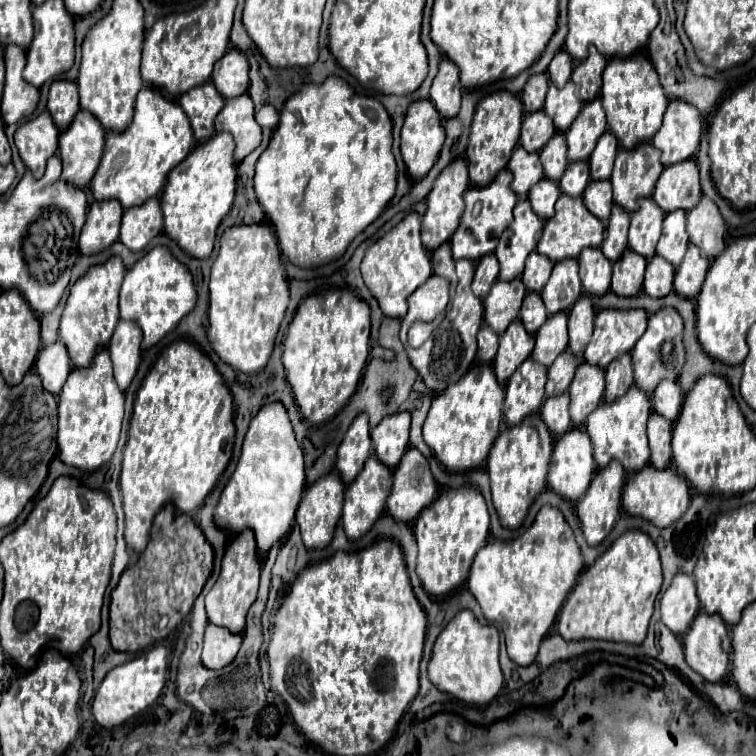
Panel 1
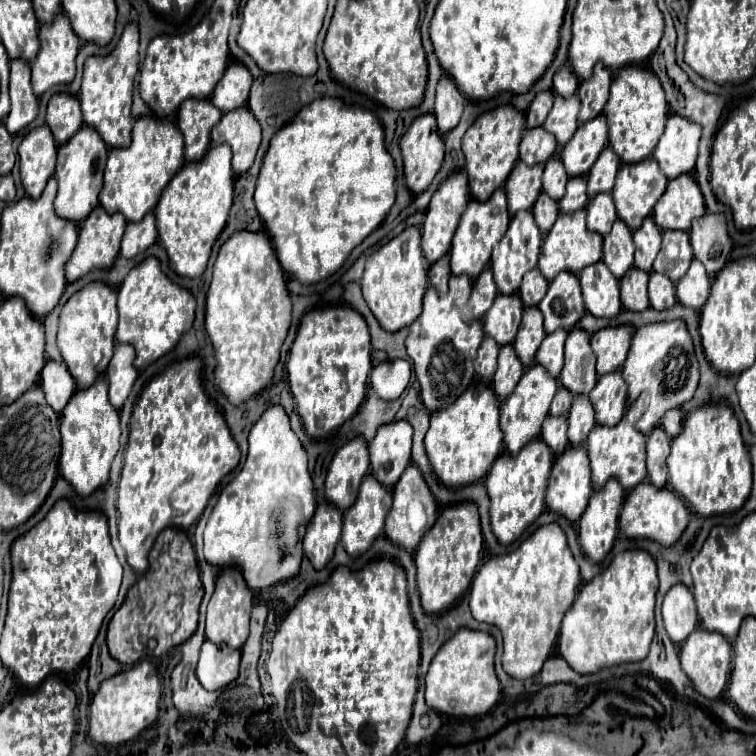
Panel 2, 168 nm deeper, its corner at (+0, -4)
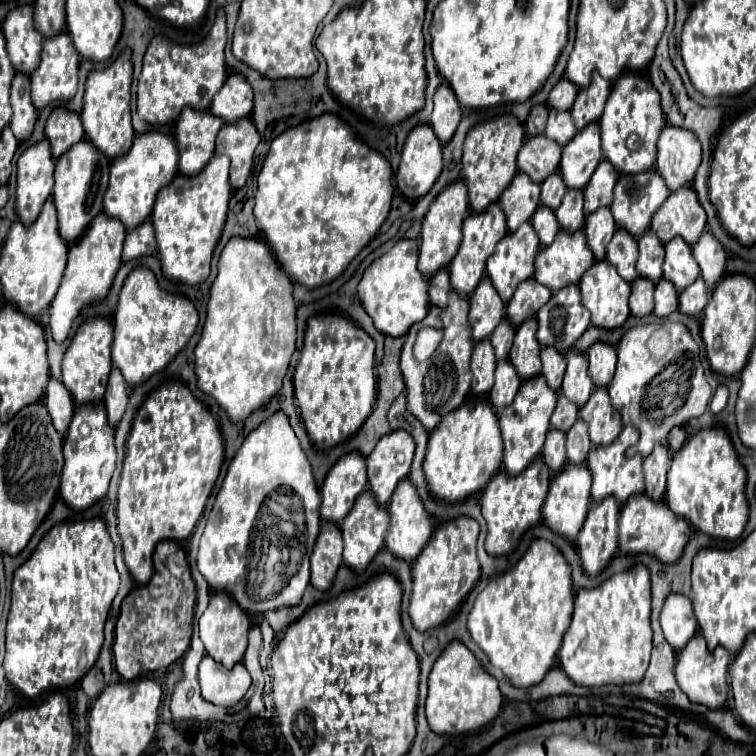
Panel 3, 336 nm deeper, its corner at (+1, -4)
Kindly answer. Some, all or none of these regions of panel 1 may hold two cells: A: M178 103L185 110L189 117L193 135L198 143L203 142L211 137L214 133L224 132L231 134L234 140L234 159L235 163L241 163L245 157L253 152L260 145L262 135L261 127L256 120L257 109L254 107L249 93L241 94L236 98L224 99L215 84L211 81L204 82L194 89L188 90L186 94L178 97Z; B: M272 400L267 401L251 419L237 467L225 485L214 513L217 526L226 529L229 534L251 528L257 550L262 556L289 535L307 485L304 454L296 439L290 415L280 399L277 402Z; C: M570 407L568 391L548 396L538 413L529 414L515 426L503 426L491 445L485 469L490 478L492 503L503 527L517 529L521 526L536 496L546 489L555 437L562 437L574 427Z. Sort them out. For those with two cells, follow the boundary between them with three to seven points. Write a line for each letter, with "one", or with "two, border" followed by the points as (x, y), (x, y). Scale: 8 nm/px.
A: two, border (225, 99), (214, 118), (214, 132)
B: one
C: two, border (539, 412), (539, 417), (546, 428), (555, 436)

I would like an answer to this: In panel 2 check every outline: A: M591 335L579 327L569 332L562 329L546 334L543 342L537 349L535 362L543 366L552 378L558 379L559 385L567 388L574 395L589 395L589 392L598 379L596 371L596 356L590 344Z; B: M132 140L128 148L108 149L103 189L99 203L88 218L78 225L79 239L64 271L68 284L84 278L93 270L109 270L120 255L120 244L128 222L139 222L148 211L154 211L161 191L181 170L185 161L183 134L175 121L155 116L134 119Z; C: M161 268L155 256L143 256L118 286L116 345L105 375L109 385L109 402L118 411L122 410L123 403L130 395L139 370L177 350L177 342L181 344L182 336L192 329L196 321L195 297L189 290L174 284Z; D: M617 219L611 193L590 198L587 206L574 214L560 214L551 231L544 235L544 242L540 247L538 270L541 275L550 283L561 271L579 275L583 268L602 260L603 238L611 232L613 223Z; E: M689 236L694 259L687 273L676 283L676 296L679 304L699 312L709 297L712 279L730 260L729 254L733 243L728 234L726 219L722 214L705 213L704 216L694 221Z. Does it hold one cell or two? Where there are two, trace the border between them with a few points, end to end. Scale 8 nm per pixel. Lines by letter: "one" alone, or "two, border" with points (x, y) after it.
A: two, border (568, 332), (564, 341), (563, 364), (558, 378)
B: two, border (99, 205), (109, 213), (119, 212), (128, 221)
C: two, border (116, 344), (128, 343), (134, 349), (133, 364), (138, 370)
D: two, border (584, 208), (586, 226), (603, 237)
E: two, border (694, 259), (698, 259), (701, 262), (704, 270), (712, 278)

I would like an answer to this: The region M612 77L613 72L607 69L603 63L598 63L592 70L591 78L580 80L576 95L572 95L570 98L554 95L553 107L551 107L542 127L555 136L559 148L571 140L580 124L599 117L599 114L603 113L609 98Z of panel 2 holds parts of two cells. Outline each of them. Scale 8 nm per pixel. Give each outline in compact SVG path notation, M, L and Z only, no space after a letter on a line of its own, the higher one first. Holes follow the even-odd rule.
M598 63L592 70L592 76L580 80L576 96L579 97L581 109L578 115L580 124L599 117L603 113L610 94L613 72L603 63Z
M554 95L553 107L551 107L542 127L555 136L559 148L571 140L580 126L578 121L580 109L578 96L572 95L570 98L562 98L559 95Z

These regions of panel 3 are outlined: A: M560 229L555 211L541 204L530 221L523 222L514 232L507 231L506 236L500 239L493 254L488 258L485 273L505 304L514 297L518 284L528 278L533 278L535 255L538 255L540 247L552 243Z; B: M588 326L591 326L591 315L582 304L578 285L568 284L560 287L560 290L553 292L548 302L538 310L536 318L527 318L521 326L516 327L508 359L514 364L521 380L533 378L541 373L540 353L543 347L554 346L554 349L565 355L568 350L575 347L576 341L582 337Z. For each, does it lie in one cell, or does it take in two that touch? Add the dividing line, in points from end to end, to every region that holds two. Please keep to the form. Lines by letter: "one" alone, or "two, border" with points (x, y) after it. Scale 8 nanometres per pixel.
A: two, border (528, 221), (537, 234), (541, 246)
B: two, border (536, 318), (536, 336), (542, 347)

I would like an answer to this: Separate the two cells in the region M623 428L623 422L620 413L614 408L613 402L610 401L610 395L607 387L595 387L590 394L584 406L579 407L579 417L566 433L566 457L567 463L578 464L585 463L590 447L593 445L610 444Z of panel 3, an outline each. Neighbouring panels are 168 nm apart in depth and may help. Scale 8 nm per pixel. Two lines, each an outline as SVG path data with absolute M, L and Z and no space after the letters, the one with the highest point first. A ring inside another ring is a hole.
M605 386L595 387L586 404L579 407L579 417L588 425L592 445L610 444L623 428L620 413Z
M578 417L570 430L565 433L567 463L585 463L590 447L593 446L589 436L588 425L582 418Z

